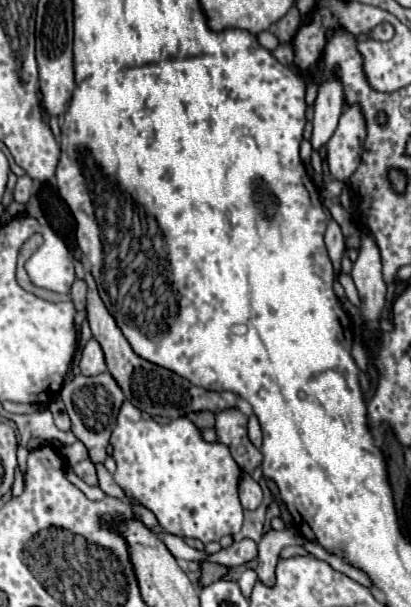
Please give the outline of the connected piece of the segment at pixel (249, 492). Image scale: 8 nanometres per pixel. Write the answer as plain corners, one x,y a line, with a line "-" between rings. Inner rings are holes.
243,475
239,481
239,497
241,497
241,505
243,509
257,509
263,501
263,491
259,487
257,481
253,481
251,475

